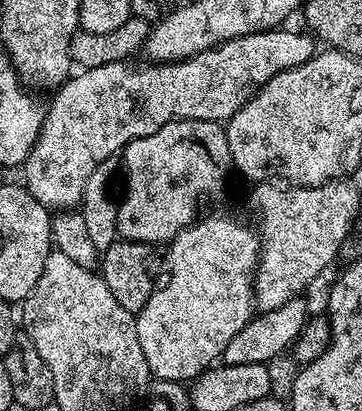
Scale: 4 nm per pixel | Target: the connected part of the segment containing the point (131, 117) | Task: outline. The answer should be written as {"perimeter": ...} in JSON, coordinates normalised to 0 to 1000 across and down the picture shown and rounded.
{"perimeter":[[[765,66],[721,80],[649,90],[511,148],[395,153],[398,158],[387,161],[365,158],[376,153],[354,148],[329,148],[293,153],[293,163],[235,168],[191,185],[188,195],[141,229],[144,248],[130,248],[110,326],[61,404],[66,457],[135,513],[199,513],[218,501],[254,418],[271,404],[307,394],[309,380],[318,372],[323,380],[370,338],[425,328],[436,309],[459,309],[459,299],[478,290],[630,297],[746,190],[801,163],[823,163],[873,136],[876,102],[848,78],[815,80],[796,68]]]}

